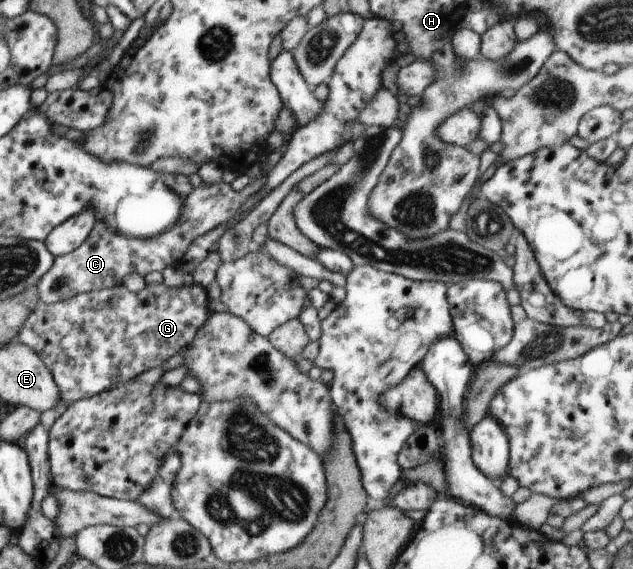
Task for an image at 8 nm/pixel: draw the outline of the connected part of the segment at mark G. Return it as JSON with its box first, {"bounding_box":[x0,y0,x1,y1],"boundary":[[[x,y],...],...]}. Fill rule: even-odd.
{"bounding_box":[16,282,211,401],"boundary":[[[164,282],[161,284],[145,284],[144,289],[140,293],[132,293],[128,291],[124,284],[116,285],[116,287],[110,287],[110,289],[101,289],[100,291],[90,291],[90,293],[80,293],[72,299],[66,299],[66,301],[59,301],[53,304],[45,304],[44,302],[38,302],[36,309],[32,311],[32,315],[26,319],[20,333],[16,337],[16,341],[24,343],[36,350],[39,353],[40,359],[47,365],[47,368],[52,373],[58,389],[60,389],[60,397],[62,401],[78,401],[84,398],[92,397],[94,394],[102,393],[114,385],[123,384],[135,377],[138,377],[145,371],[154,369],[155,367],[162,366],[170,357],[176,355],[180,349],[187,348],[192,339],[196,337],[200,327],[208,321],[208,317],[211,315],[211,311],[208,308],[210,297],[207,295],[207,289],[198,283],[193,283],[182,287],[167,287]]]}

